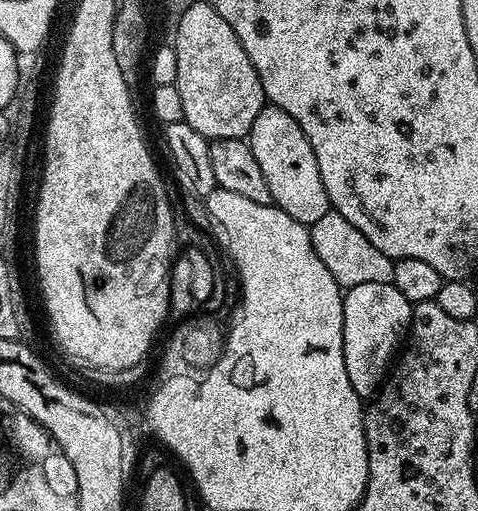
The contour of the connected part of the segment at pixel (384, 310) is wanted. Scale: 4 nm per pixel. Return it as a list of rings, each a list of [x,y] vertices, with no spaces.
[[[357,283],[343,293],[345,371],[349,371],[349,383],[353,383],[353,391],[357,391],[357,395],[361,399],[374,397],[388,376],[393,365],[393,358],[396,356],[401,342],[408,336],[411,327],[412,308],[413,303],[409,299],[405,299],[405,295],[401,295],[401,291],[397,291],[397,287],[391,283]]]

